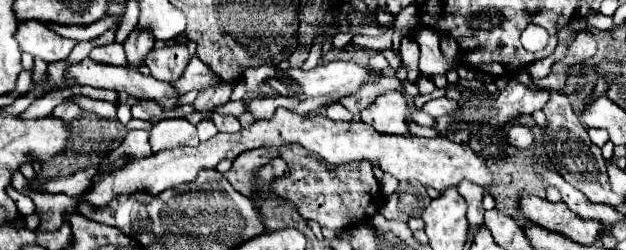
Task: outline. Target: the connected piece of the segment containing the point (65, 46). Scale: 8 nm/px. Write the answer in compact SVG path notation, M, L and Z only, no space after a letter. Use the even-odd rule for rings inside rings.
M23 21L17 29L17 41L21 51L33 57L41 57L47 63L65 59L79 43L78 40L61 37L41 21Z

